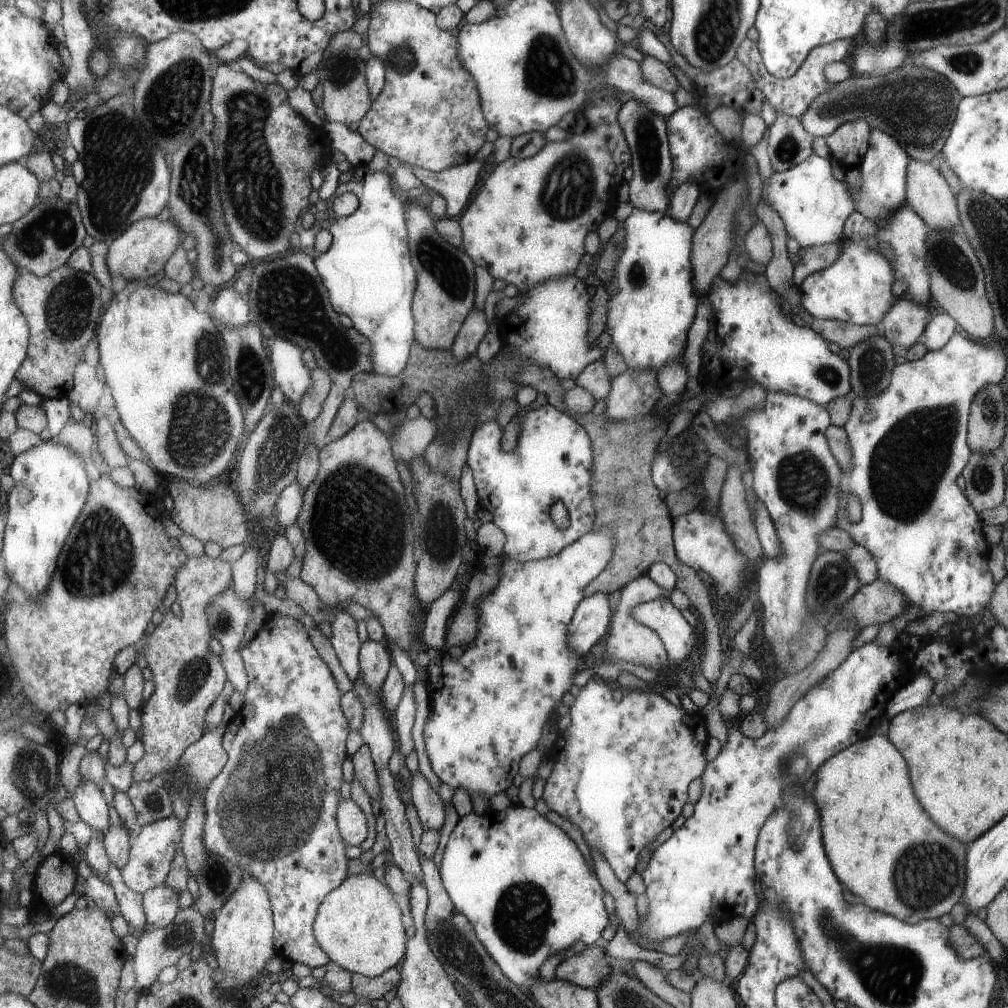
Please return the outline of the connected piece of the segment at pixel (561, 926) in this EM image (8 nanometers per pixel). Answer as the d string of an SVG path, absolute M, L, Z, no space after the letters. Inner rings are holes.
M508 806L499 812L488 809L482 816L477 816L471 811L459 817L455 827L449 834L438 871L442 877L442 885L445 887L447 894L453 900L454 906L466 916L471 926L474 927L474 933L477 935L479 942L482 942L490 957L498 963L502 973L511 982L525 990L531 986L531 983L535 984L539 980L539 966L547 956L561 949L568 948L577 940L585 945L597 943L600 938L599 933L611 921L607 918L607 912L603 908L601 896L603 896L604 890L595 876L594 870L587 867L583 856L577 852L575 844L556 825L549 824L544 816L539 816L538 811L534 808L529 810L528 808L521 808L521 806L519 808Z

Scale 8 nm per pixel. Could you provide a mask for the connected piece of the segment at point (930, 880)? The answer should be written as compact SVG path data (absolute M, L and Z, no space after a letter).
M873 734L855 741L822 762L815 775L812 800L822 815L826 857L847 889L859 895L871 910L883 911L908 923L938 919L953 908L964 892L966 880L963 842L939 830L917 806L909 784L907 762L886 736Z

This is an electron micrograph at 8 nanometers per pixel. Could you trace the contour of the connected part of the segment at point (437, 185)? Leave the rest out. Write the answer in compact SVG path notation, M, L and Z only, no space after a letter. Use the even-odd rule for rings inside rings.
M473 159L439 172L413 167L412 173L431 193L440 194L445 199L446 216L453 218L467 206L482 163L483 159Z

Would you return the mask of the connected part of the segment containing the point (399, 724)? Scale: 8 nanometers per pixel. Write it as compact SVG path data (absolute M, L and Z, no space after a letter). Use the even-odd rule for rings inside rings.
M412 686L402 690L399 704L397 704L393 711L395 732L397 733L397 740L399 741L398 752L403 762L410 752L414 750L411 739L411 724L413 724L415 702L413 702L411 688Z

